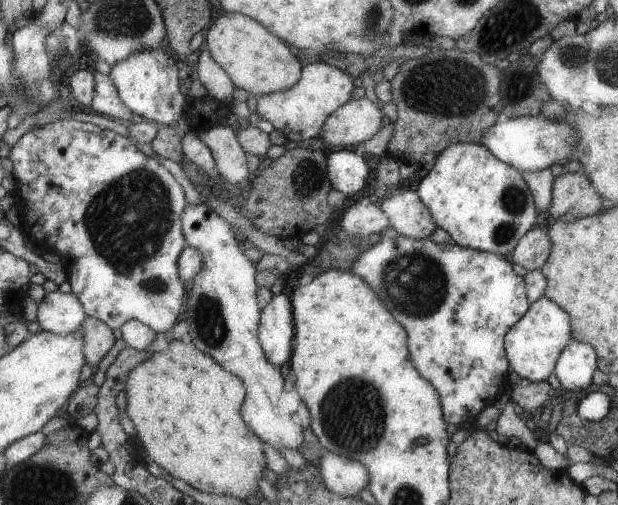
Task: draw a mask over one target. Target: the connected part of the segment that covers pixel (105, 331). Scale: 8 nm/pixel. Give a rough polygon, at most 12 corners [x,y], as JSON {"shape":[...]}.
{"shape":[[86,316],[81,329],[86,362],[97,367],[117,340],[112,329]]}

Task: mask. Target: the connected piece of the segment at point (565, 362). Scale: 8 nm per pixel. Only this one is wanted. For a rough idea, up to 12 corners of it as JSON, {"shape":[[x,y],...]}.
{"shape":[[572,340],[555,365],[565,392],[586,389],[597,363],[590,344]]}

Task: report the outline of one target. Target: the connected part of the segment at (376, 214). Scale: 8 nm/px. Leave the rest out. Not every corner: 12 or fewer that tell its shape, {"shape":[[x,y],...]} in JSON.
{"shape":[[352,204],[342,230],[353,236],[380,234],[390,218],[376,204]]}

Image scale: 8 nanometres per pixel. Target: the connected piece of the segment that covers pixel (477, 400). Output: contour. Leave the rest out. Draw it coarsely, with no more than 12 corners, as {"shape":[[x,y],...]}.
{"shape":[[382,237],[350,271],[408,328],[444,420],[505,386],[524,278],[490,252]]}

